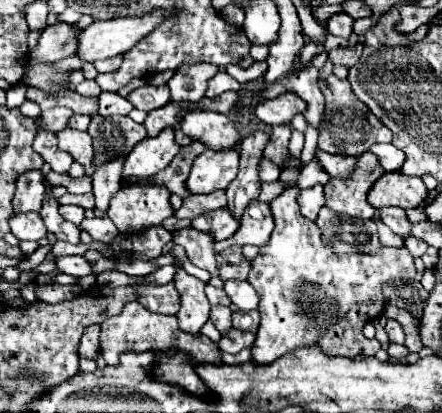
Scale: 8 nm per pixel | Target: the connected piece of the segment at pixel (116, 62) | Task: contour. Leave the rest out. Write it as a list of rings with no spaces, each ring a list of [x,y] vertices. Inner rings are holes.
[[[123,55],[113,57],[113,59],[107,59],[107,61],[95,61],[93,65],[97,67],[99,73],[109,73],[109,71],[115,71],[121,65],[121,59],[123,59]]]

